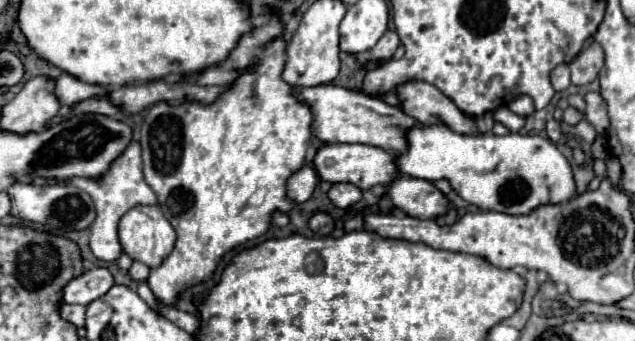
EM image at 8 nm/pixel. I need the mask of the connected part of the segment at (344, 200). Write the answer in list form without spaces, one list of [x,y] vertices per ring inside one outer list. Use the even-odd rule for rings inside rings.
[[[348,182],[332,184],[332,188],[328,192],[328,198],[334,202],[334,206],[346,210],[346,208],[354,206],[362,198],[362,190],[356,188],[354,184],[348,184]]]

